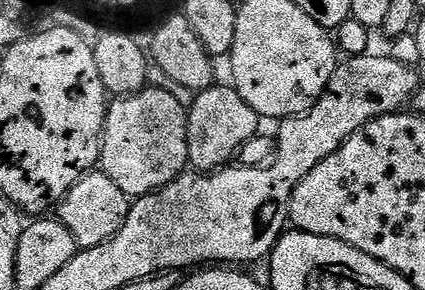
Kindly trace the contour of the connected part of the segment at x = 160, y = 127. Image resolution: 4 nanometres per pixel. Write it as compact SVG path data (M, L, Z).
M151 86L132 96L113 99L104 119L99 167L129 198L157 192L189 167L186 130L188 113L166 90Z

